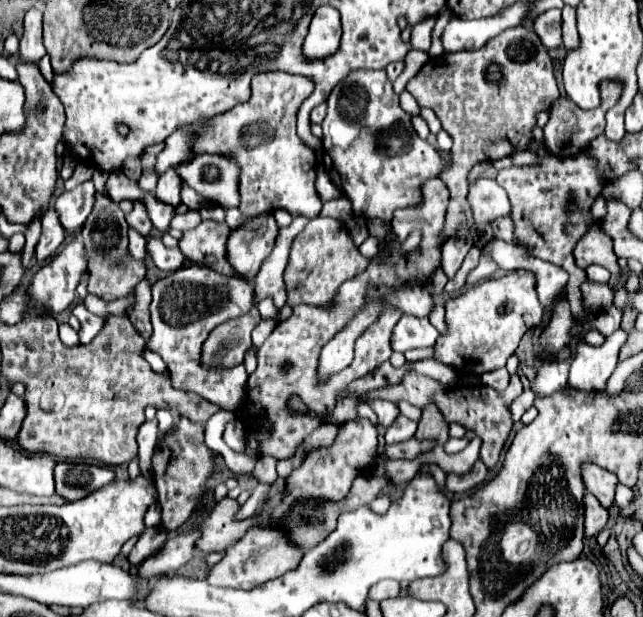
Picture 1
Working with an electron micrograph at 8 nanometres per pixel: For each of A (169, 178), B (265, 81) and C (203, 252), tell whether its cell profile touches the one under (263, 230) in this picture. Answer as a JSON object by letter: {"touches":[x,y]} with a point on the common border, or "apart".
{"A":"apart","B":{"touches":[260,214]},"C":{"touches":[228,260]}}

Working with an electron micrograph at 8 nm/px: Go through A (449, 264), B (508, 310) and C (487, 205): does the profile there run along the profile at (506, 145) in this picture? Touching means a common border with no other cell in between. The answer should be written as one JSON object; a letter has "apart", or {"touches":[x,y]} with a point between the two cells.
{"A":{"touches":[457,233]},"B":"apart","C":{"touches":[470,205]}}

